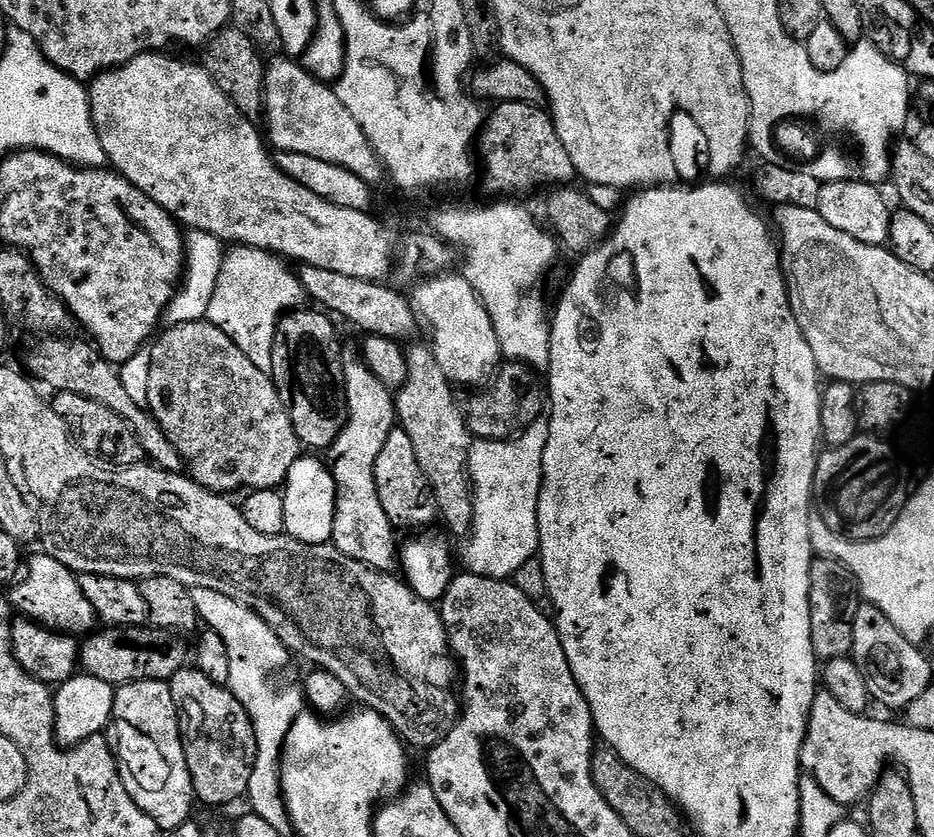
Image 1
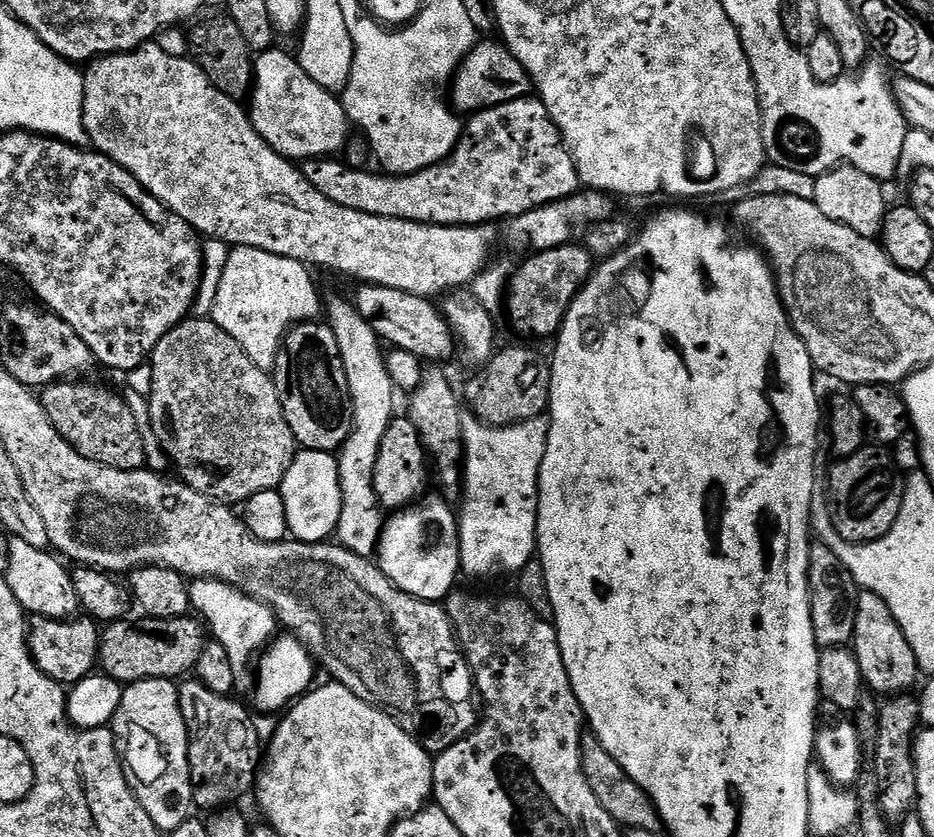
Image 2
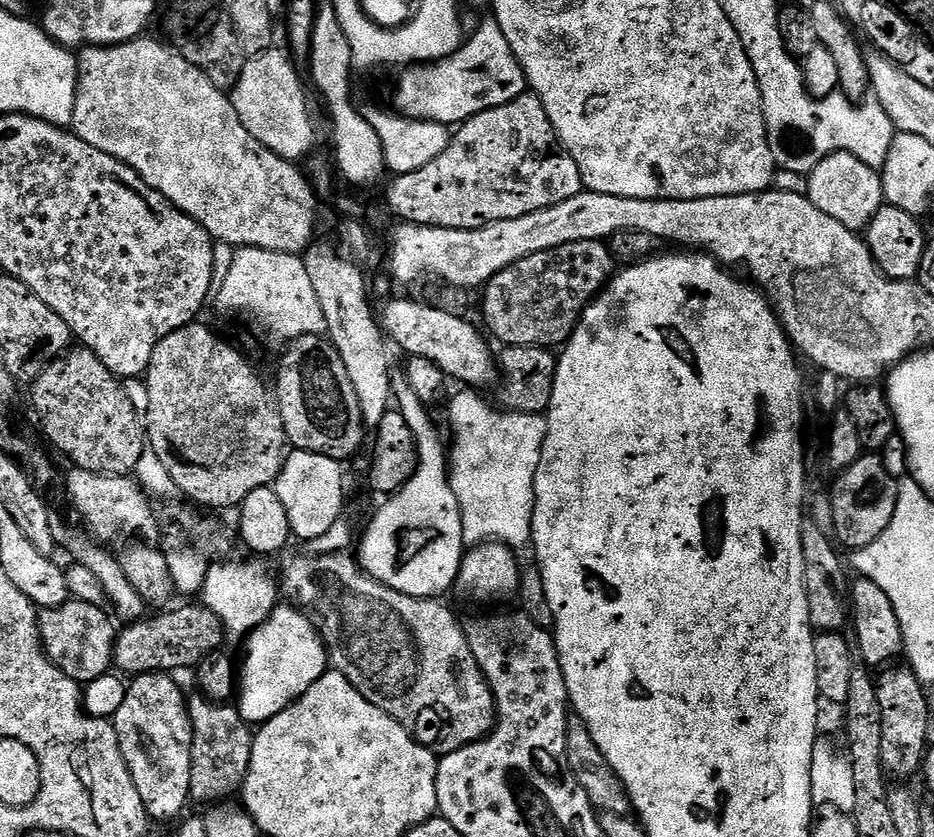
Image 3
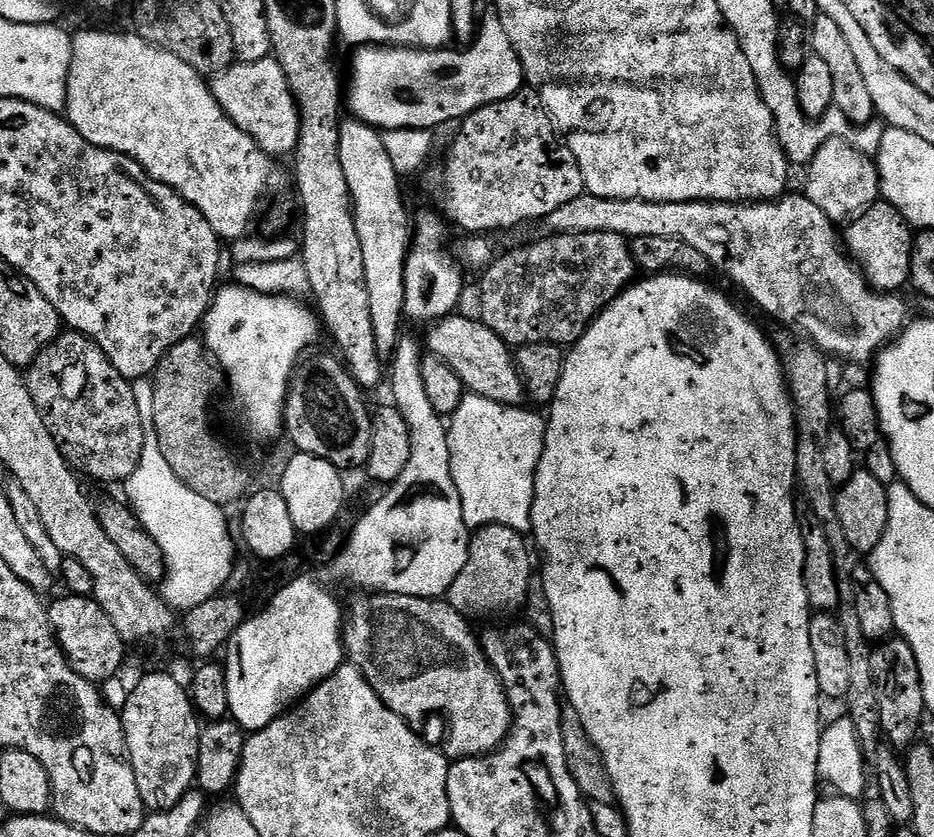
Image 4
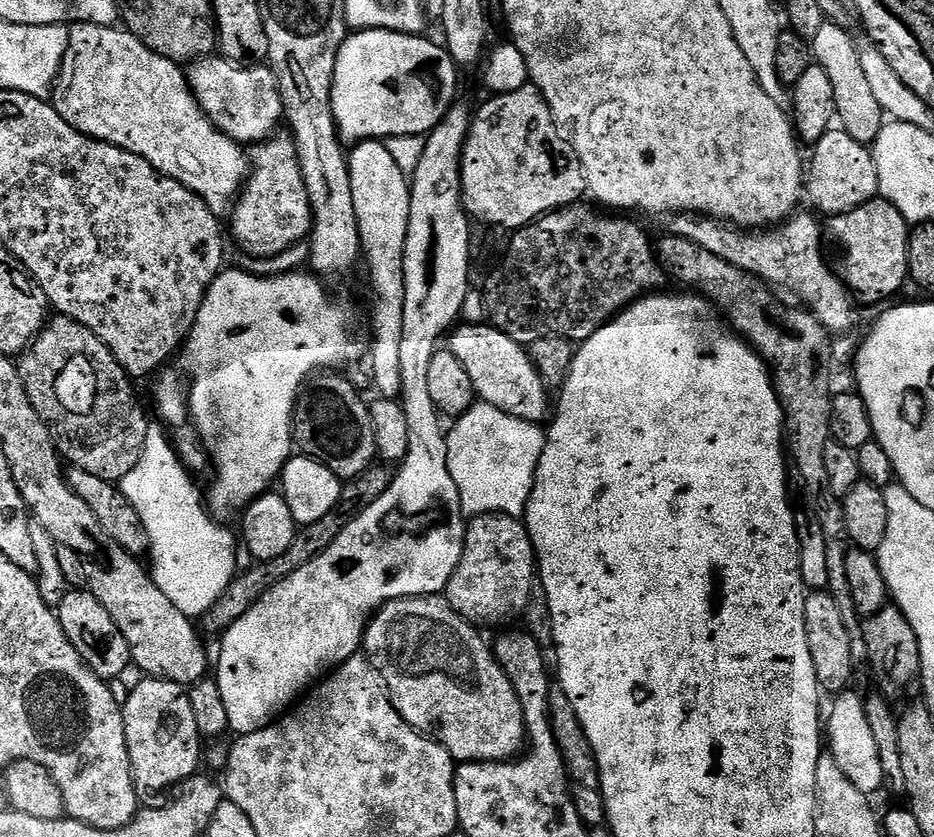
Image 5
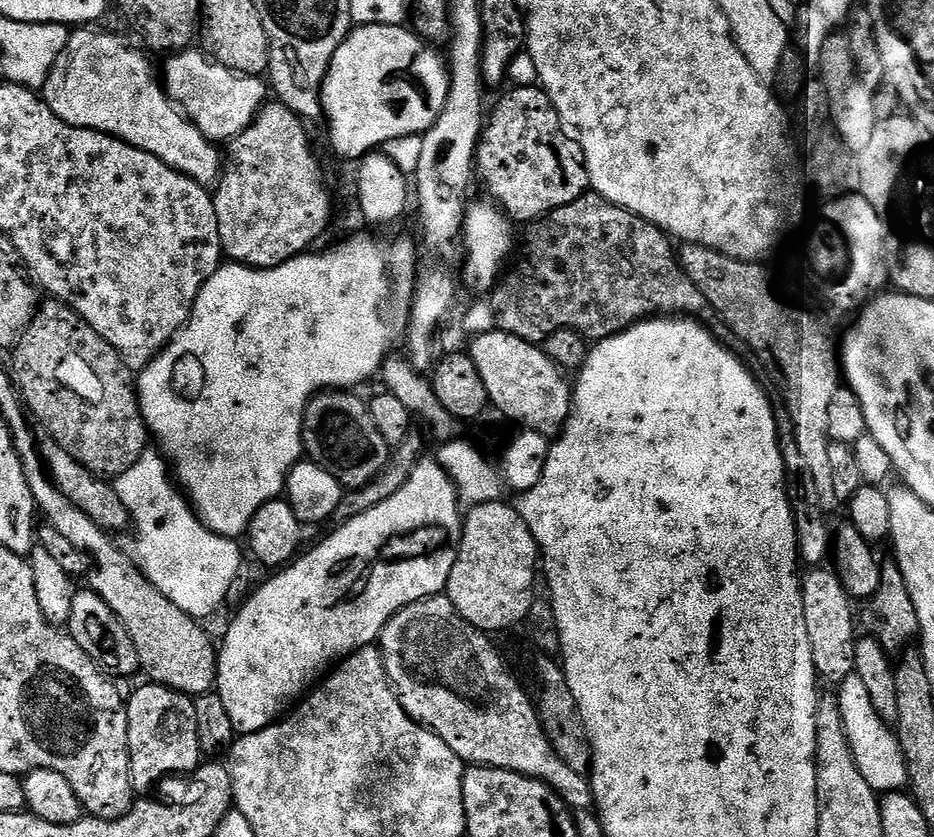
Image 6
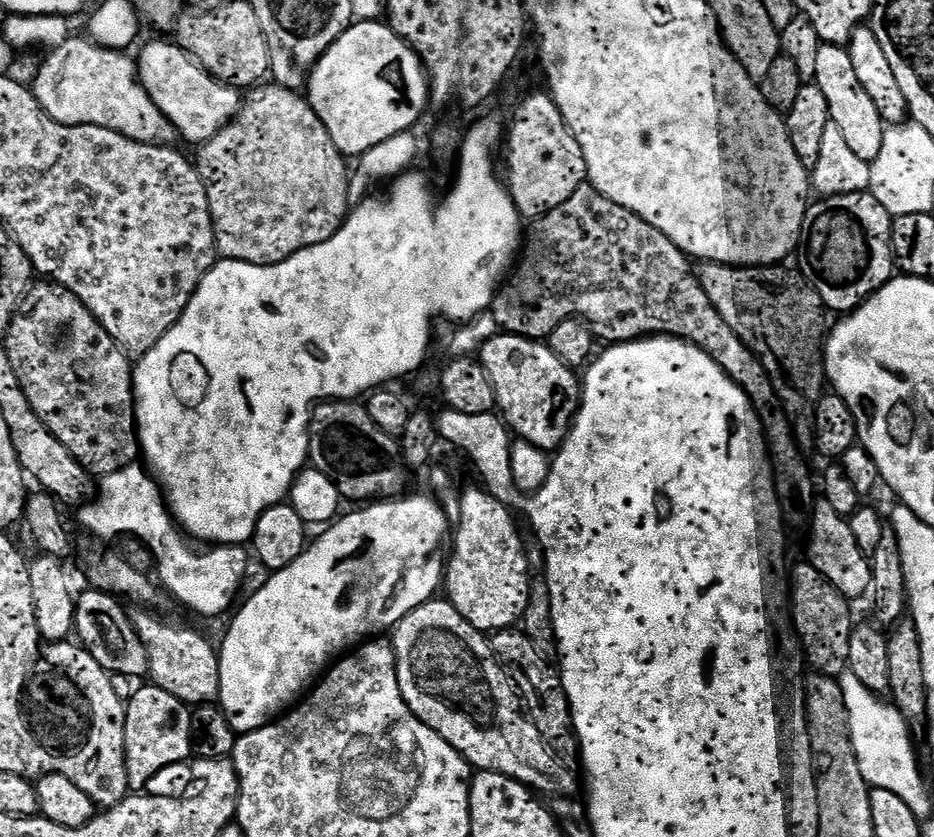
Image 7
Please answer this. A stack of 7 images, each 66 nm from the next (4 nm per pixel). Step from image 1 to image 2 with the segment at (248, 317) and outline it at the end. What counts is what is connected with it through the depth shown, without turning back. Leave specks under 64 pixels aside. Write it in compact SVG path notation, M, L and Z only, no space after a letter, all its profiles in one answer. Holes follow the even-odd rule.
M234 246L229 251L209 315L242 346L259 369L273 371L286 333L298 324L315 321L319 312L321 315L320 292L308 272L307 264L257 247Z

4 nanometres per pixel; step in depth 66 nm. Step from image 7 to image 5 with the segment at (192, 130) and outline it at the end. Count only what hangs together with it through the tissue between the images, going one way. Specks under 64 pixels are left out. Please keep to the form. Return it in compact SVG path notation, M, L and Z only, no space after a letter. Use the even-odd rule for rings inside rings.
M213 54L197 60L187 69L188 84L196 95L198 106L210 118L213 126L222 134L226 134L231 140L241 146L255 146L268 139L282 124L284 107L282 106L280 87L277 78L272 73L271 67L264 64L234 64L231 60L225 60L219 55Z

